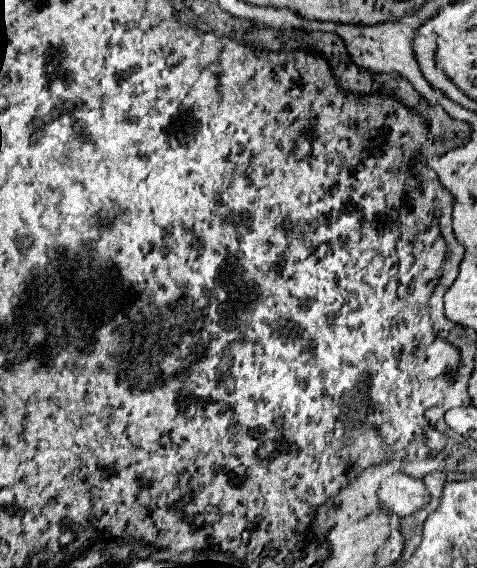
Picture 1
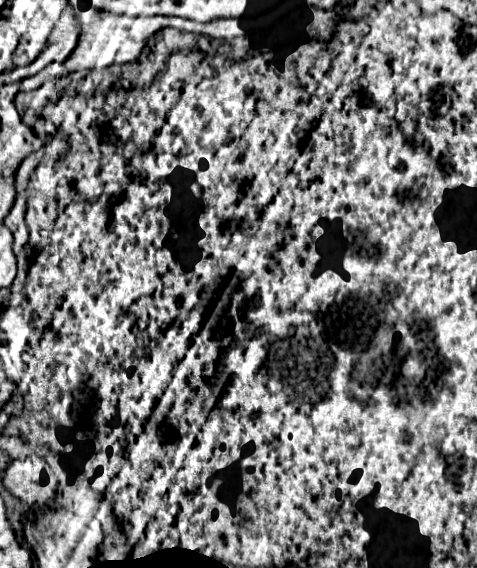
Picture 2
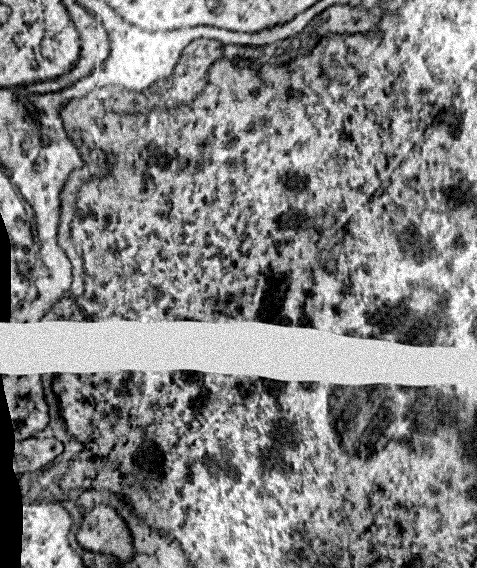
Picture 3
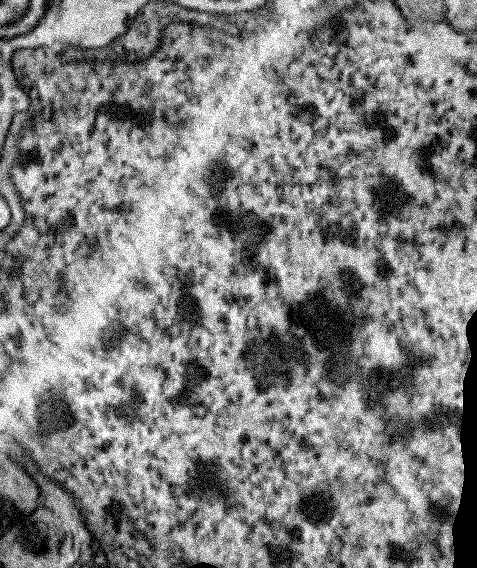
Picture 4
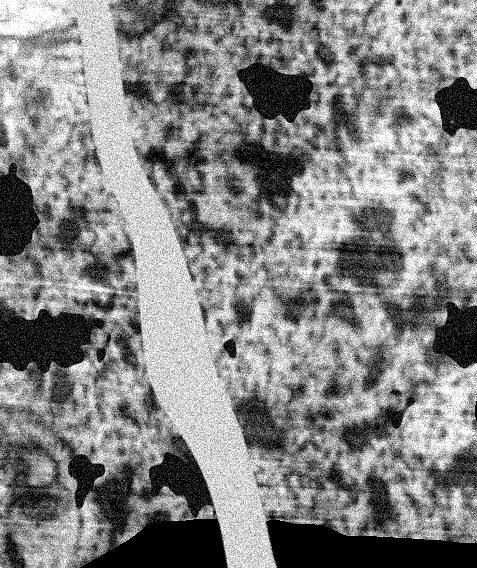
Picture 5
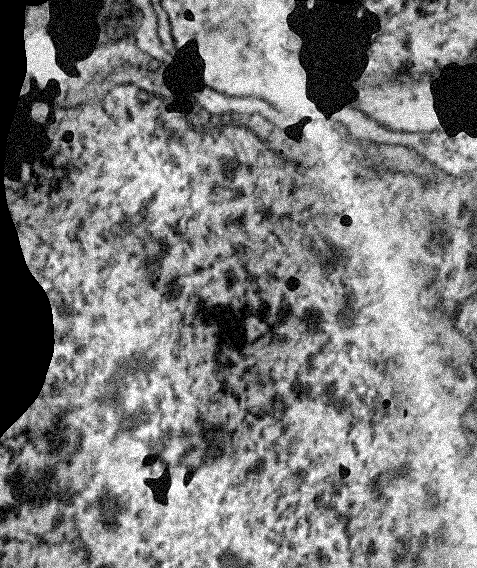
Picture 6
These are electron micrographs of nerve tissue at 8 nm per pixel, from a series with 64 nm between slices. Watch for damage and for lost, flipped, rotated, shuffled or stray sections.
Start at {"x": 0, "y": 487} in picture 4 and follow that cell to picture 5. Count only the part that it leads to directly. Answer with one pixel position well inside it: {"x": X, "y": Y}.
{"x": 41, "y": 472}

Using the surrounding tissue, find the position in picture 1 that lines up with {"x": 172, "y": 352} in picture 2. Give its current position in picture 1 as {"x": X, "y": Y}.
{"x": 277, "y": 353}

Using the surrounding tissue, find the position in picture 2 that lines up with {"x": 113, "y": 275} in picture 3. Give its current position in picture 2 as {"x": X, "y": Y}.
{"x": 60, "y": 257}

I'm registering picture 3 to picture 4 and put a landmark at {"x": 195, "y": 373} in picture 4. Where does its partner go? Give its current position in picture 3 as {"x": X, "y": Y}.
{"x": 285, "y": 435}

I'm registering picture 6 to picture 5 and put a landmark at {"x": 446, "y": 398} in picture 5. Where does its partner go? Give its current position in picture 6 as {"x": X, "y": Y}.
{"x": 36, "y": 536}

